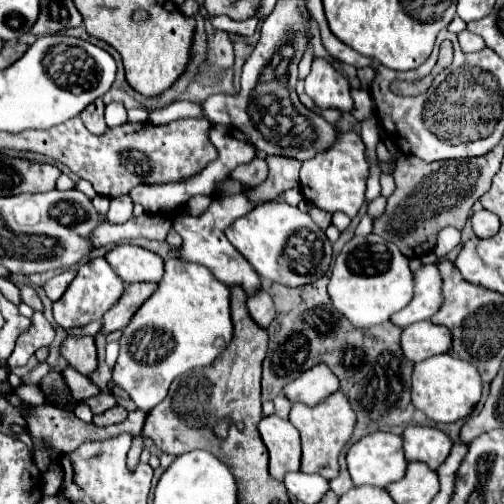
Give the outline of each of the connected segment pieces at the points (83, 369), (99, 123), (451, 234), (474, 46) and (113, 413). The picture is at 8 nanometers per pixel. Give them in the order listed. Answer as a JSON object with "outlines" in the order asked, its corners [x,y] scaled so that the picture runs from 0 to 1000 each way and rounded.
{"outlines":[[[[135,667],[123,687],[123,702],[159,742],[183,742],[194,730],[194,706],[190,706],[190,679],[187,667]]],[[[194,194],[194,202],[183,202],[179,210],[171,210],[171,218],[163,218],[159,234],[179,262],[206,266],[210,242],[206,242],[206,202],[202,202],[202,194]]],[[[901,450],[877,454],[867,468],[861,500],[869,512],[881,512],[893,496],[899,496],[915,482],[915,460]]],[[[913,63],[909,67],[909,83],[913,83],[913,95],[921,103],[948,103],[948,99],[956,99],[964,91],[960,79],[952,71],[937,67],[937,63]]],[[[230,802],[226,810],[218,810],[218,813],[210,813],[206,821],[194,821],[194,825],[187,825],[187,841],[190,845],[218,845],[218,841],[238,841],[246,829],[250,829],[250,810],[246,806],[238,806],[238,802]]]]}

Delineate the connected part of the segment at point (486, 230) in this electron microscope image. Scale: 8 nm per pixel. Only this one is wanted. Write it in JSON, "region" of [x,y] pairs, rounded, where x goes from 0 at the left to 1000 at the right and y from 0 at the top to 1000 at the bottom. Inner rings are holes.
{"region":[[[952,417],[952,421],[940,421],[933,429],[933,440],[937,440],[937,456],[948,472],[972,472],[980,468],[988,456],[992,456],[992,437],[984,425],[968,421],[968,417]]]}

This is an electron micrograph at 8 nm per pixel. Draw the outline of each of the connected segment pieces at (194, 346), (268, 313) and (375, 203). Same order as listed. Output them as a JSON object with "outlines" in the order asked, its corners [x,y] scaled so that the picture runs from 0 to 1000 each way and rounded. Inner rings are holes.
{"outlines":[[[[337,514],[325,524],[325,552],[313,560],[313,575],[282,611],[266,623],[258,647],[246,651],[238,671],[238,706],[226,726],[222,762],[242,766],[270,806],[282,817],[294,817],[302,806],[317,802],[329,790],[329,778],[341,754],[381,730],[417,726],[429,706],[460,675],[460,635],[456,635],[456,571],[429,556],[429,548],[401,524],[365,520],[359,514]]],[[[516,575],[512,587],[496,587],[492,599],[488,599],[488,607],[492,607],[496,631],[500,631],[512,647],[532,651],[536,639],[544,635],[544,623],[548,623],[548,619],[544,619],[544,599],[540,599],[536,587],[524,583],[524,575]]],[[[758,387],[750,389],[750,393],[742,395],[728,411],[730,425],[746,435],[758,427],[764,417],[768,397]]]]}

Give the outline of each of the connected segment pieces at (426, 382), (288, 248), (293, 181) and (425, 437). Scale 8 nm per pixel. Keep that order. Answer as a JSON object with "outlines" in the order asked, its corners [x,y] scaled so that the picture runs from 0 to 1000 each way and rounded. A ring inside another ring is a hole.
{"outlines":[[[[901,702],[857,706],[829,718],[817,742],[817,798],[861,837],[905,837],[937,821],[956,786],[956,754],[940,722],[905,710]]],[[[528,401],[504,413],[484,433],[472,433],[448,452],[448,472],[500,524],[500,532],[563,567],[599,567],[639,552],[655,528],[659,484],[643,456],[623,437],[567,401]]],[[[528,310],[536,345],[528,353],[524,365],[500,373],[496,381],[488,381],[500,397],[520,401],[520,397],[540,397],[552,385],[587,373],[595,365],[591,357],[591,337],[595,337],[595,321],[587,313],[567,313],[567,310]]],[[[806,845],[802,853],[802,897],[810,917],[845,917],[865,933],[893,901],[897,873],[885,857],[857,845]]]]}

